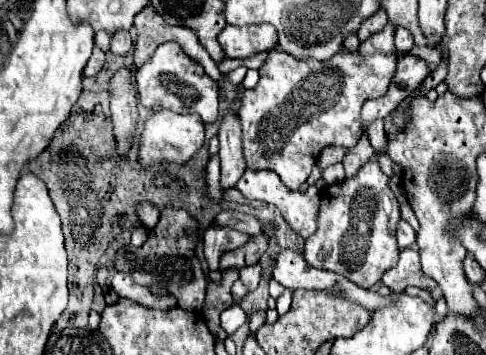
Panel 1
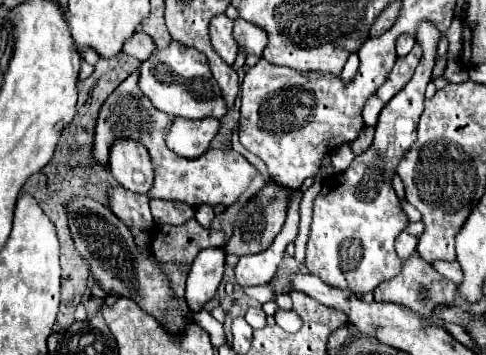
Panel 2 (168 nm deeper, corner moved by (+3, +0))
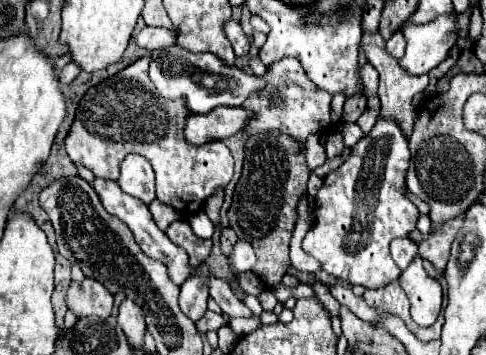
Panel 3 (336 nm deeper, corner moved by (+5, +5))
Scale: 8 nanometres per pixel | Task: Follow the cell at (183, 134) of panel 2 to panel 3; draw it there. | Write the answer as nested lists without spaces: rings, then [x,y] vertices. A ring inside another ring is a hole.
[[[214,108],[208,114],[190,114],[186,120],[186,140],[194,146],[202,146],[210,140],[224,140],[246,128],[250,112],[244,108]]]

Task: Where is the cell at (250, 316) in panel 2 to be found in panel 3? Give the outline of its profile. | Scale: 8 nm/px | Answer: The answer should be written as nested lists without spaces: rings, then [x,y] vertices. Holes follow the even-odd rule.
[[[252,316],[252,318],[230,318],[230,328],[232,328],[238,336],[250,334],[250,332],[254,332],[258,326],[260,326],[258,316]]]

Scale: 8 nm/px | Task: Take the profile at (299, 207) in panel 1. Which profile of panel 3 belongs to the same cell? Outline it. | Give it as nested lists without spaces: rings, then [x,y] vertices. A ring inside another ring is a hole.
[[[140,58],[122,72],[92,86],[76,108],[74,122],[64,138],[72,162],[82,162],[98,178],[118,180],[120,162],[126,154],[142,154],[156,172],[158,200],[176,212],[196,214],[198,204],[232,180],[234,160],[222,140],[204,146],[192,146],[184,140],[184,125],[189,115],[184,100],[166,100],[158,96],[148,78],[150,58]]]

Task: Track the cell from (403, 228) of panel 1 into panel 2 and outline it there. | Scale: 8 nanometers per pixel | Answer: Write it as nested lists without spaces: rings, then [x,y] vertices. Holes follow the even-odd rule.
[[[402,231],[402,233],[396,237],[396,253],[398,253],[398,257],[400,257],[400,259],[410,257],[410,255],[416,251],[416,243],[418,243],[416,237],[412,237],[410,233]]]

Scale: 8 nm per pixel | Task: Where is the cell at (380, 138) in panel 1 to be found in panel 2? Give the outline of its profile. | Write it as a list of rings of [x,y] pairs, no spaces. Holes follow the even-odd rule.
[[[370,97],[370,99],[366,101],[364,111],[362,111],[364,123],[370,125],[370,127],[374,127],[376,121],[378,121],[378,115],[380,115],[380,111],[382,111],[382,107],[384,107],[384,103],[382,103],[378,97]]]

